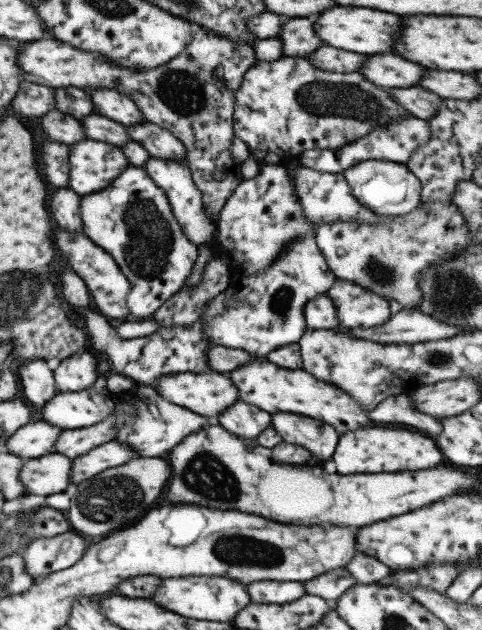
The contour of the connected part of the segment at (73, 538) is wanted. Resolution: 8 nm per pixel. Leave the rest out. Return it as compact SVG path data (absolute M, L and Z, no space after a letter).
M71 529L53 537L34 539L22 558L27 572L37 582L47 574L75 565L87 548L87 539Z

